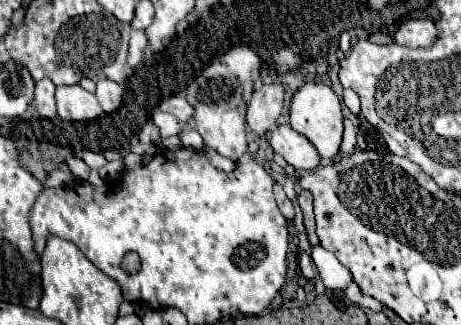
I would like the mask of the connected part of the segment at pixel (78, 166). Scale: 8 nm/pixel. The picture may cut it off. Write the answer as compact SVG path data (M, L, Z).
M70 158L68 160L68 166L70 166L70 170L76 174L76 176L80 176L80 178L84 178L84 180L88 180L88 174L90 174L90 168L82 162L82 160L76 160L76 158Z

